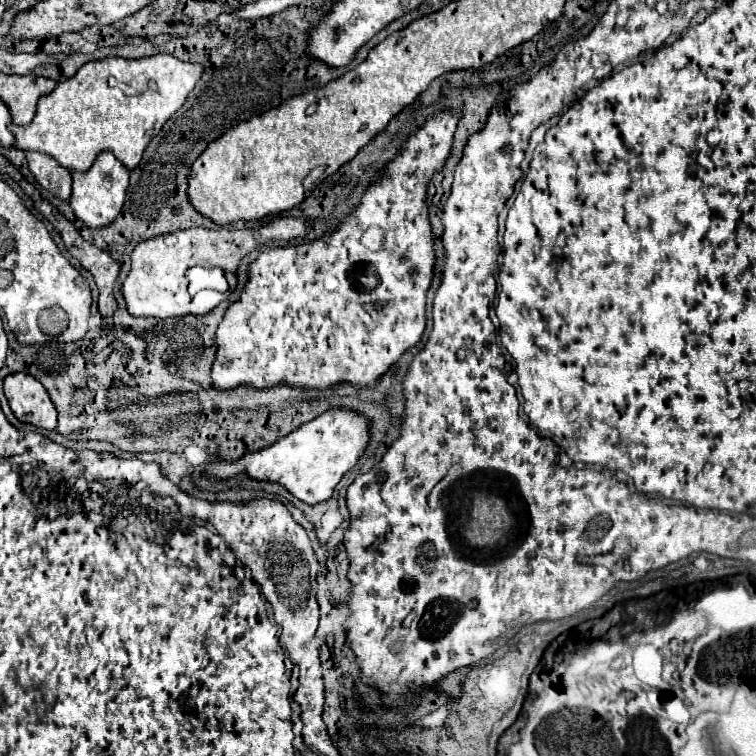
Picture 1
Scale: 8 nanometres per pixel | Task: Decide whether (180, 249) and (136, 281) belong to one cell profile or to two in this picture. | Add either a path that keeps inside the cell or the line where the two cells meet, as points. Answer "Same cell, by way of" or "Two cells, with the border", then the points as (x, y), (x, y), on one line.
Same cell, by way of (156, 270)

